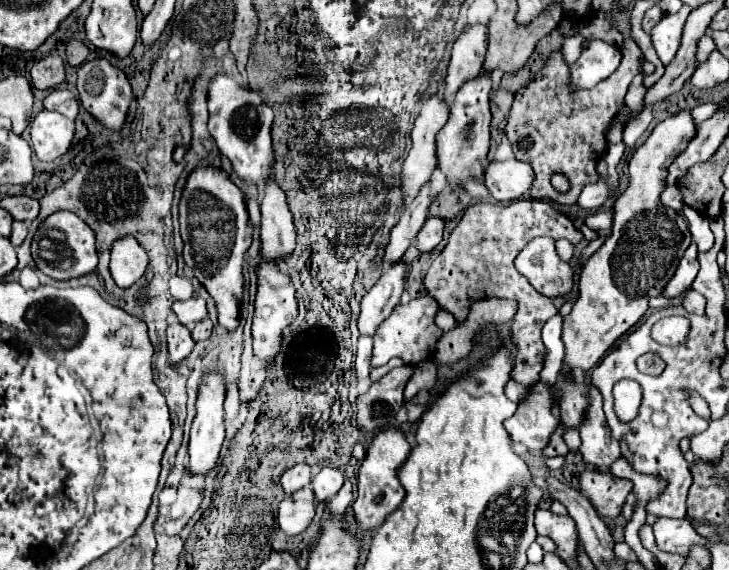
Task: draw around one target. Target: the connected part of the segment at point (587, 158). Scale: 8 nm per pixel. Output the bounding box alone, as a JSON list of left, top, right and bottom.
[506,39,644,204]

